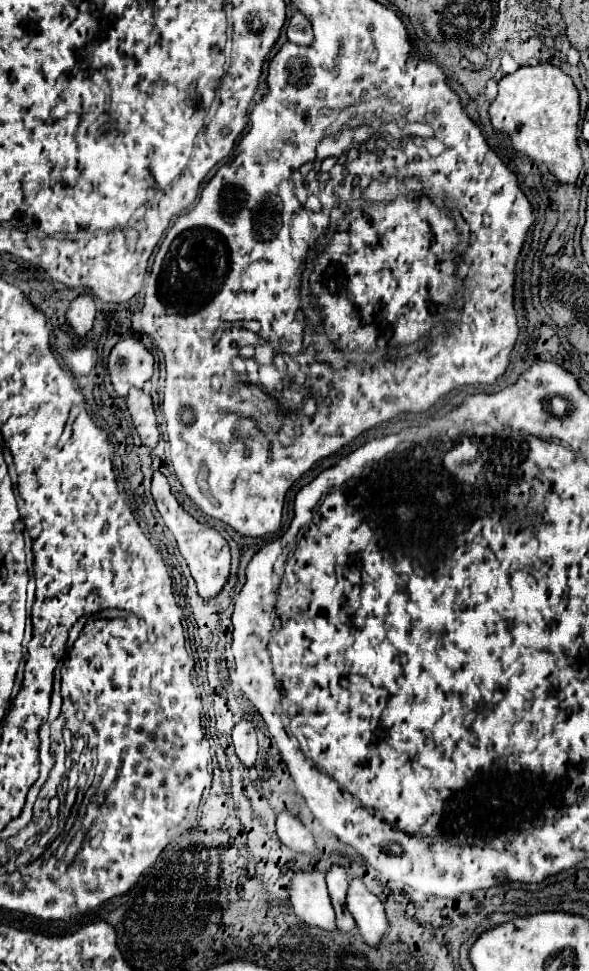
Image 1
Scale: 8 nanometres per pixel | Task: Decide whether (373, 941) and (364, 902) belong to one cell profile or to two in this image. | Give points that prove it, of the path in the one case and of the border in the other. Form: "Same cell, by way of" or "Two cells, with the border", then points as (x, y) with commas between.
Same cell, by way of (367, 922)

